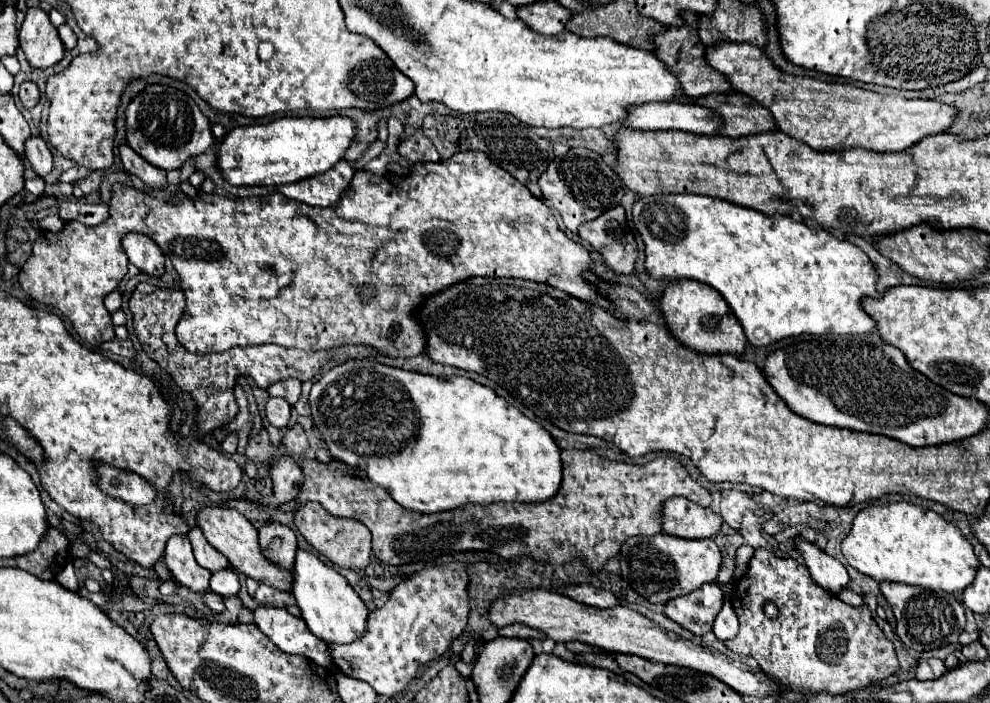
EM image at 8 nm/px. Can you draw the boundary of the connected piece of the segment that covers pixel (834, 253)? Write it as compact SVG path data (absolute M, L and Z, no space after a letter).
M670 194L670 196L650 196L650 198L638 198L634 202L632 208L632 220L636 218L636 230L642 236L644 244L646 244L646 260L644 260L644 270L650 278L654 280L698 280L704 282L708 286L712 286L714 290L718 290L724 300L728 302L728 306L734 310L734 314L738 316L742 328L746 330L746 338L750 344L762 348L762 346L770 346L782 338L788 336L800 336L800 334L824 334L824 332L834 332L837 335L859 335L869 333L874 330L874 320L870 320L864 310L860 308L860 300L864 296L876 296L876 272L872 262L868 260L868 256L856 248L850 242L838 240L836 236L832 236L830 232L822 230L822 228L808 228L804 222L796 222L792 218L786 216L766 216L766 214L758 214L754 210L746 210L744 206L734 206L730 202L722 202L718 198L706 198L706 196L694 196L694 194Z

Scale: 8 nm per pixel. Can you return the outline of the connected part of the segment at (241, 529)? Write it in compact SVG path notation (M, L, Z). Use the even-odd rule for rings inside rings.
M208 504L208 506L202 506L196 510L196 526L202 530L202 534L206 536L206 540L218 550L222 552L230 566L234 566L236 570L244 572L246 576L254 578L256 582L260 584L270 584L278 590L286 590L290 592L290 584L292 584L292 572L286 572L286 570L278 570L276 566L272 566L260 552L260 546L258 546L258 530L234 508L228 508L228 506L218 506L218 504Z

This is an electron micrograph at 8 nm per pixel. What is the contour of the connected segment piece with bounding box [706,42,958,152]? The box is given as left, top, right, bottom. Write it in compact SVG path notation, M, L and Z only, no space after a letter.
M720 42L718 46L706 50L706 62L722 72L732 82L734 90L766 106L782 132L802 140L814 150L866 148L872 152L900 152L922 138L946 132L950 122L954 122L954 114L958 114L958 110L938 100L882 96L850 84L786 74L776 68L762 48L752 44Z

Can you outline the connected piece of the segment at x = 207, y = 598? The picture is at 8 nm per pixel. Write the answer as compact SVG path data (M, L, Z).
M204 592L204 602L208 604L208 608L212 608L214 612L224 612L225 603L222 600L222 596L218 596L218 594L214 594L214 592Z

